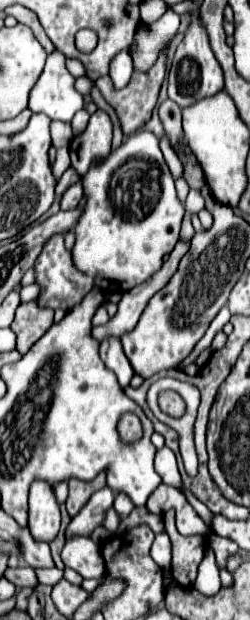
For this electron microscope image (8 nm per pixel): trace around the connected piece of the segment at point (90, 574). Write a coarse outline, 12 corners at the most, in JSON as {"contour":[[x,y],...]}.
{"contour":[[90,536],[66,538],[62,562],[82,578],[100,578],[100,546]]}

